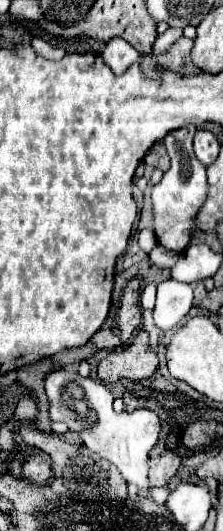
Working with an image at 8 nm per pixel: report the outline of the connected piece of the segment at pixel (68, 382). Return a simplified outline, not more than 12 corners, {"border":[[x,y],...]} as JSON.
{"border":[[54,371],[44,389],[50,419],[90,427],[94,451],[128,483],[166,503],[150,485],[148,451],[158,415],[114,413],[104,383]]}

